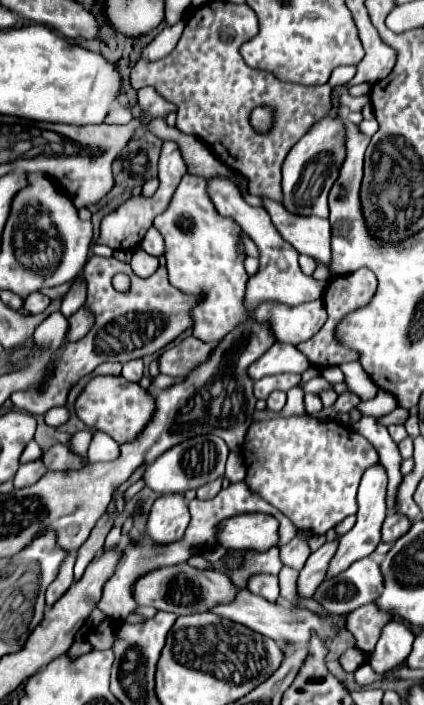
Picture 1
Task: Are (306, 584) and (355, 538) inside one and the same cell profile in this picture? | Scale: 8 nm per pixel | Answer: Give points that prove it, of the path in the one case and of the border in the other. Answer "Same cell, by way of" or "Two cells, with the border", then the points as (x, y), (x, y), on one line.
Two cells, with the border (326, 578), (327, 568), (330, 566), (331, 558), (334, 558), (335, 550), (337, 550), (339, 545), (339, 538)

